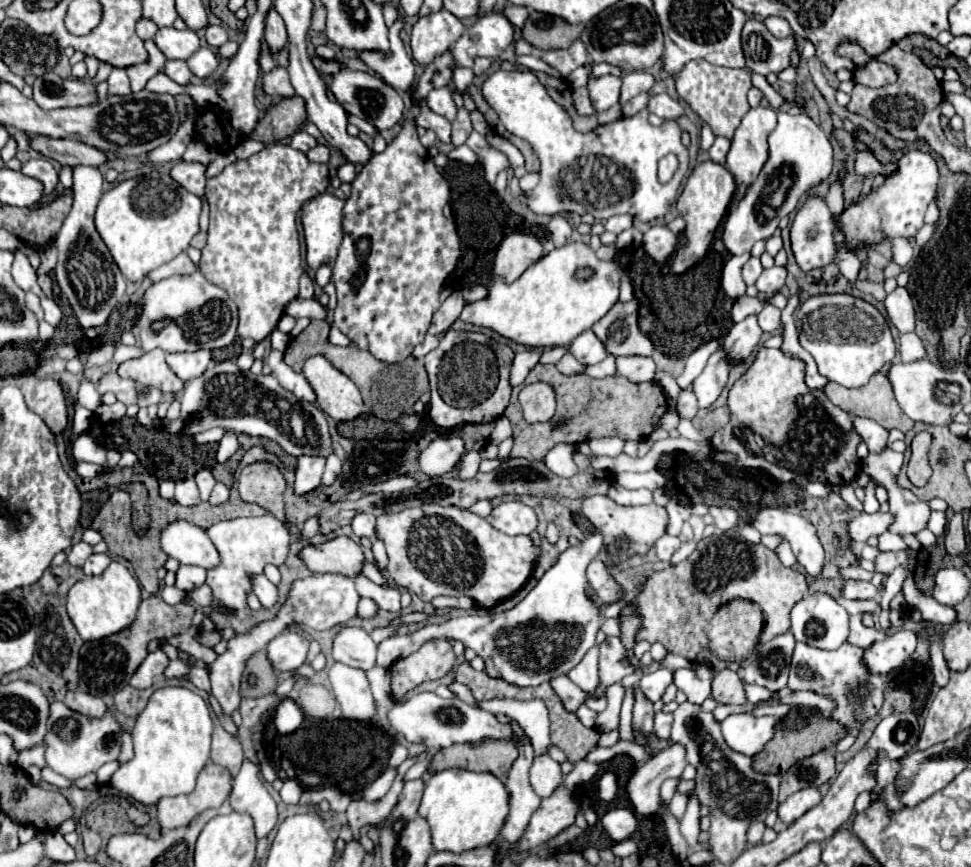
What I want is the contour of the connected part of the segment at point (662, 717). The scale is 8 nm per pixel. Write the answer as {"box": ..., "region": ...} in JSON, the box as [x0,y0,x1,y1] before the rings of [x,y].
{"box":[654,711,672,739],"region":[[[658,711],[656,717],[654,717],[654,733],[660,739],[668,739],[670,737],[670,729],[672,729],[672,715],[666,715],[666,713]]]}

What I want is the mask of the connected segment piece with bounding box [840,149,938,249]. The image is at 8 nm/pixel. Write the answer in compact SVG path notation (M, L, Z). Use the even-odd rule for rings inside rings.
M920 149L906 152L900 160L909 160L909 163L898 163L898 173L888 177L884 185L870 193L862 203L846 209L842 213L842 229L846 235L848 249L856 245L870 245L878 243L882 237L906 237L912 239L918 229L924 227L924 213L928 203L936 195L938 185L938 165L936 159Z

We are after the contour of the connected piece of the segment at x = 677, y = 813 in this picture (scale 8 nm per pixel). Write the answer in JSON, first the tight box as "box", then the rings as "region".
{"box":[670,793,688,821],"region":[[[676,793],[674,799],[672,799],[672,803],[670,803],[670,813],[672,813],[678,821],[682,821],[682,817],[684,817],[684,813],[686,813],[686,803],[688,803],[688,797],[686,797],[686,795],[680,795],[680,793]]]}

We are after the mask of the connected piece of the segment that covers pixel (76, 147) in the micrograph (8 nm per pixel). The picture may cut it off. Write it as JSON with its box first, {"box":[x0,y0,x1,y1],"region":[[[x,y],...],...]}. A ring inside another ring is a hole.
{"box":[32,135,106,167],"region":[[[32,135],[32,147],[40,151],[46,157],[52,157],[64,165],[76,167],[76,165],[90,165],[90,167],[102,167],[106,165],[106,155],[90,147],[86,143],[70,141],[70,139],[50,139],[50,137],[36,137]]]}

